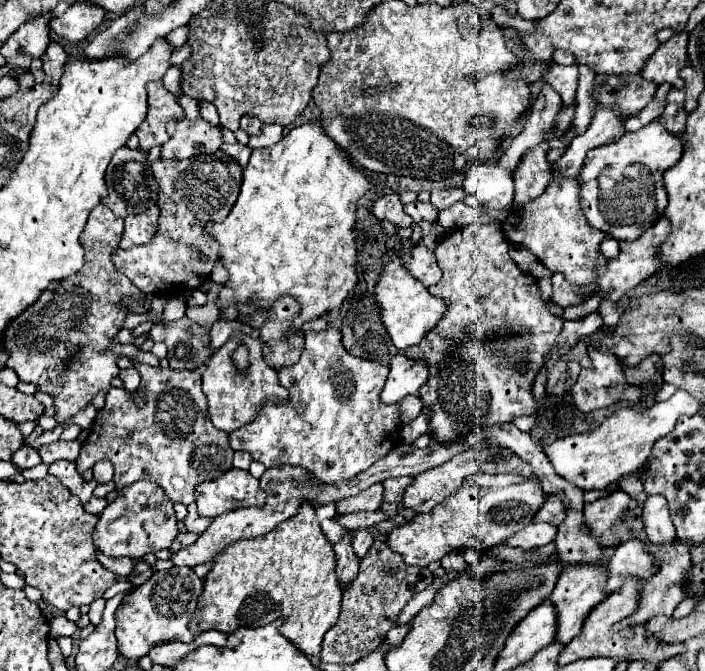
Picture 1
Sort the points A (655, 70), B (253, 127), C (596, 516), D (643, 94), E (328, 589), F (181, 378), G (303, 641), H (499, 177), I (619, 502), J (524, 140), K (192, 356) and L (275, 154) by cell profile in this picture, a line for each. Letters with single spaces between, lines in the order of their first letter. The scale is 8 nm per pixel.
A
B
C I
D
E G
F
H
J
K
L

